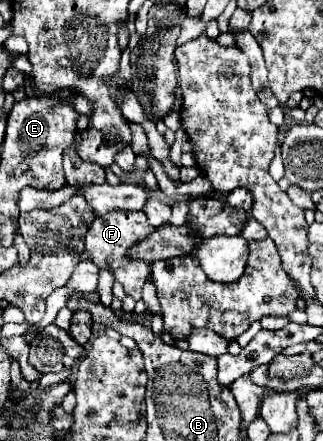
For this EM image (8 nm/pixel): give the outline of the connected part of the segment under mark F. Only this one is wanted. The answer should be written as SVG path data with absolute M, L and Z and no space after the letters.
M140 210L140 214L136 212L108 212L108 214L96 214L92 224L88 226L88 232L86 232L86 252L90 254L92 262L98 264L100 268L108 268L112 274L114 274L114 280L120 282L124 286L124 292L128 296L132 296L134 300L140 300L142 298L142 286L146 282L146 276L150 274L150 264L146 260L138 260L138 258L128 258L128 250L136 244L140 244L142 240L146 240L150 234L154 232L154 226L148 224L146 220L146 214Z

